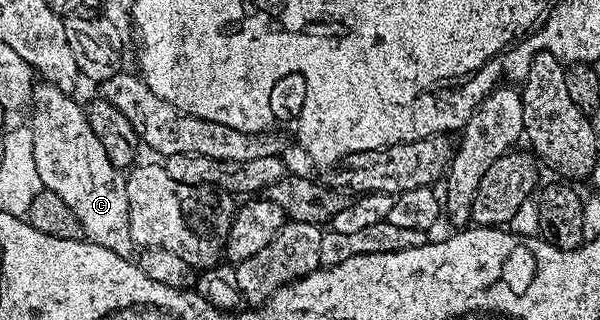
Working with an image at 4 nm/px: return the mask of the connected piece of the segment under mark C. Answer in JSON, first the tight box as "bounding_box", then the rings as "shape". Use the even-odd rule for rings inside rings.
{"bounding_box":[30,84,134,257],"shape":[[[52,84],[41,85],[35,89],[34,96],[44,104],[37,106],[30,123],[34,134],[34,162],[38,165],[41,185],[70,206],[81,222],[85,237],[92,243],[106,246],[106,250],[114,250],[119,256],[131,257],[134,245],[128,221],[125,173],[106,158],[102,142],[94,138],[94,130],[90,130],[90,122],[86,122],[84,108]]]}

